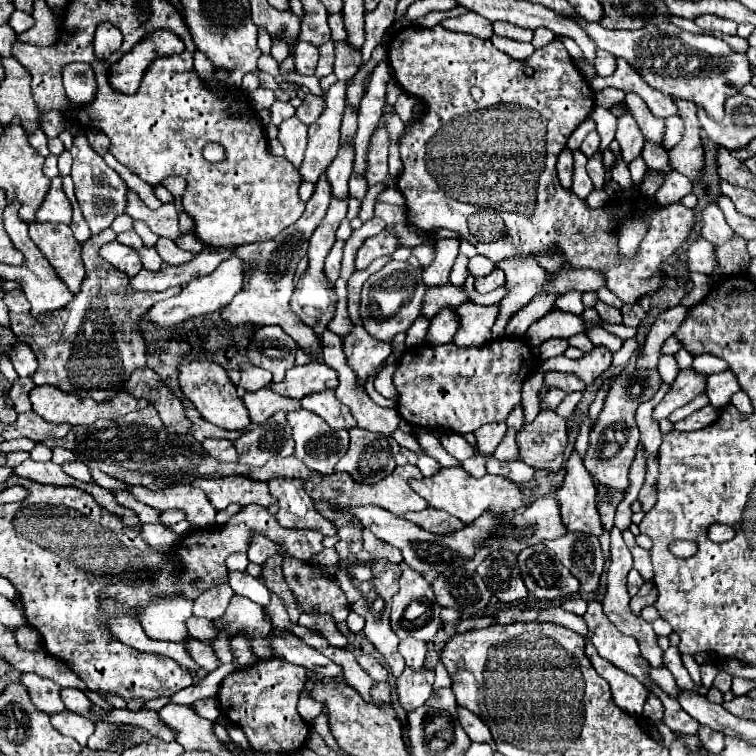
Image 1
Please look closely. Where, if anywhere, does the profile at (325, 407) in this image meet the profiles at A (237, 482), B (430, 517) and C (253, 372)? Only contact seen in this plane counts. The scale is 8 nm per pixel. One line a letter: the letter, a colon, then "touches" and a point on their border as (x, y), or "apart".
A: apart
B: apart
C: apart

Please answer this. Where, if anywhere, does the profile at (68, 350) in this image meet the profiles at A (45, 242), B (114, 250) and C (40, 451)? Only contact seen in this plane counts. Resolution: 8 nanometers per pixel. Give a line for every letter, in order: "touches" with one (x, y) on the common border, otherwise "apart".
A: touches (84, 269)
B: touches (113, 266)
C: apart

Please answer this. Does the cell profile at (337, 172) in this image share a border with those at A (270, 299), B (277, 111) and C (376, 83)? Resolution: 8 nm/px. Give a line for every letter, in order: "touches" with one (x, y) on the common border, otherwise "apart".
A: touches (329, 185)
B: apart
C: touches (353, 158)

